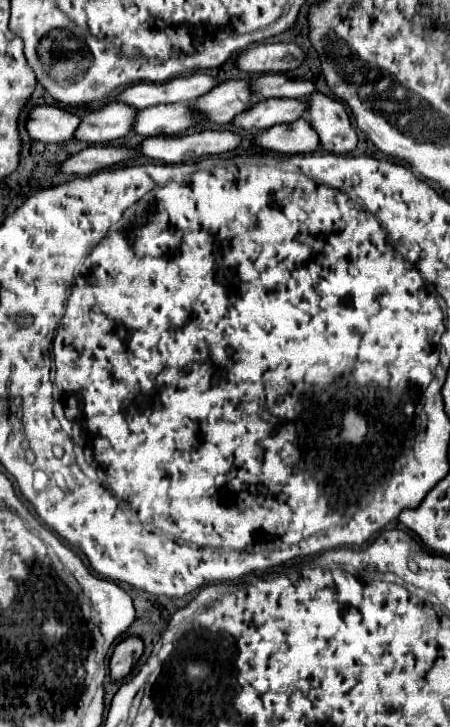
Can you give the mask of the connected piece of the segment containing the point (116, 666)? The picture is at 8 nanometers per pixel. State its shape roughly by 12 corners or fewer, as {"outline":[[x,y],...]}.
{"outline":[[128,636],[116,644],[110,674],[120,680],[142,656],[144,642]]}

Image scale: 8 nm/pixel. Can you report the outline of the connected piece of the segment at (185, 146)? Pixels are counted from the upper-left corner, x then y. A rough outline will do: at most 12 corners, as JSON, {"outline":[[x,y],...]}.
{"outline":[[230,130],[156,136],[142,154],[180,164],[188,158],[224,154],[242,144]]}

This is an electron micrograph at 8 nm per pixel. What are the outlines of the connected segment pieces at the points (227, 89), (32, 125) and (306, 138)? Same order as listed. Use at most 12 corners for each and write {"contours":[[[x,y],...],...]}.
{"contours":[[[226,80],[196,102],[214,124],[256,104],[252,80]],[[36,106],[28,114],[34,140],[74,140],[80,118],[58,106]],[[306,118],[272,126],[254,142],[282,154],[312,154],[320,138]]]}

